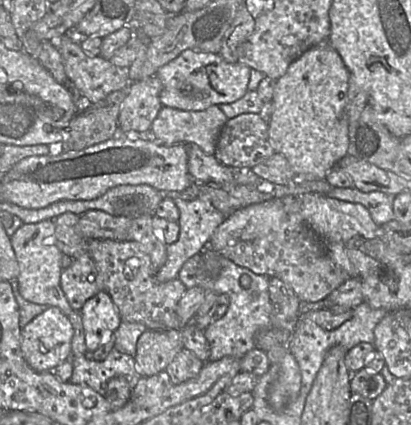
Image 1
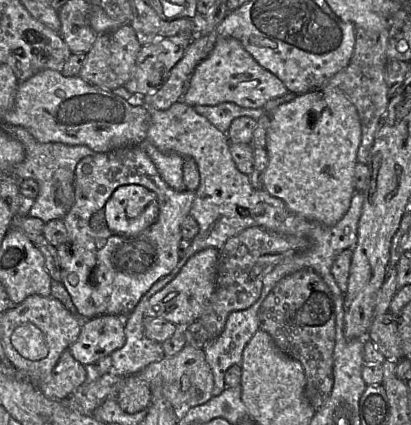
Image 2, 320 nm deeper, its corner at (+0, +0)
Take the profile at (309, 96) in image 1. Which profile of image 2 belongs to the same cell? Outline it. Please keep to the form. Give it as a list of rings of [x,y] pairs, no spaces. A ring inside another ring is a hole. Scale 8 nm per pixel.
[[[324,85],[296,95],[293,100],[281,104],[268,115],[268,164],[263,176],[263,188],[271,196],[281,199],[292,212],[326,226],[335,225],[348,211],[355,193],[353,177],[361,142],[361,125],[355,106],[339,89]]]

